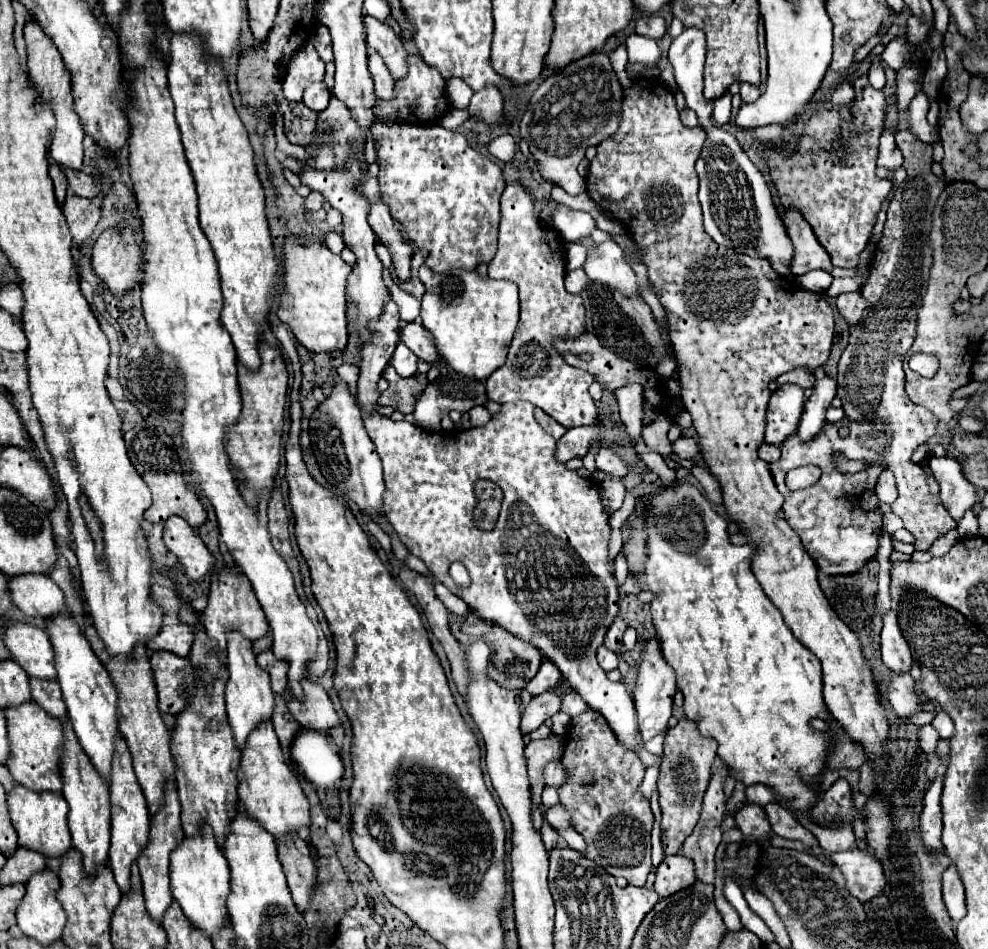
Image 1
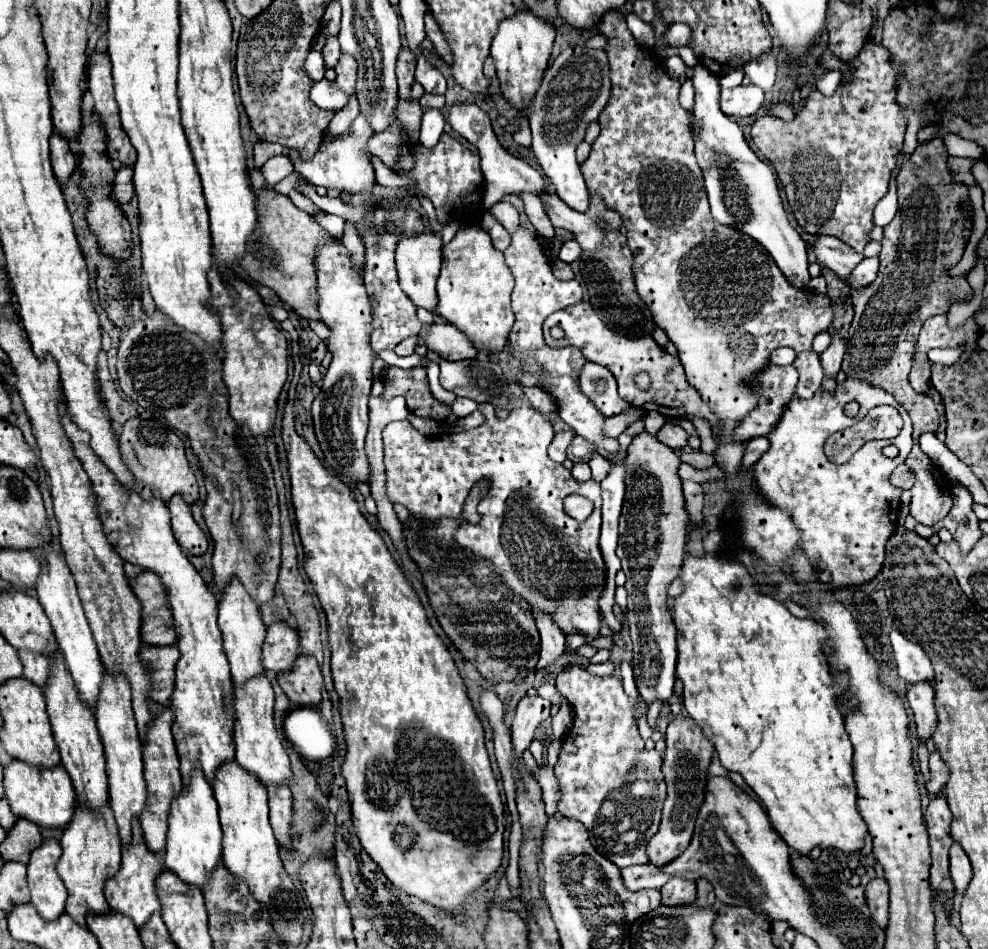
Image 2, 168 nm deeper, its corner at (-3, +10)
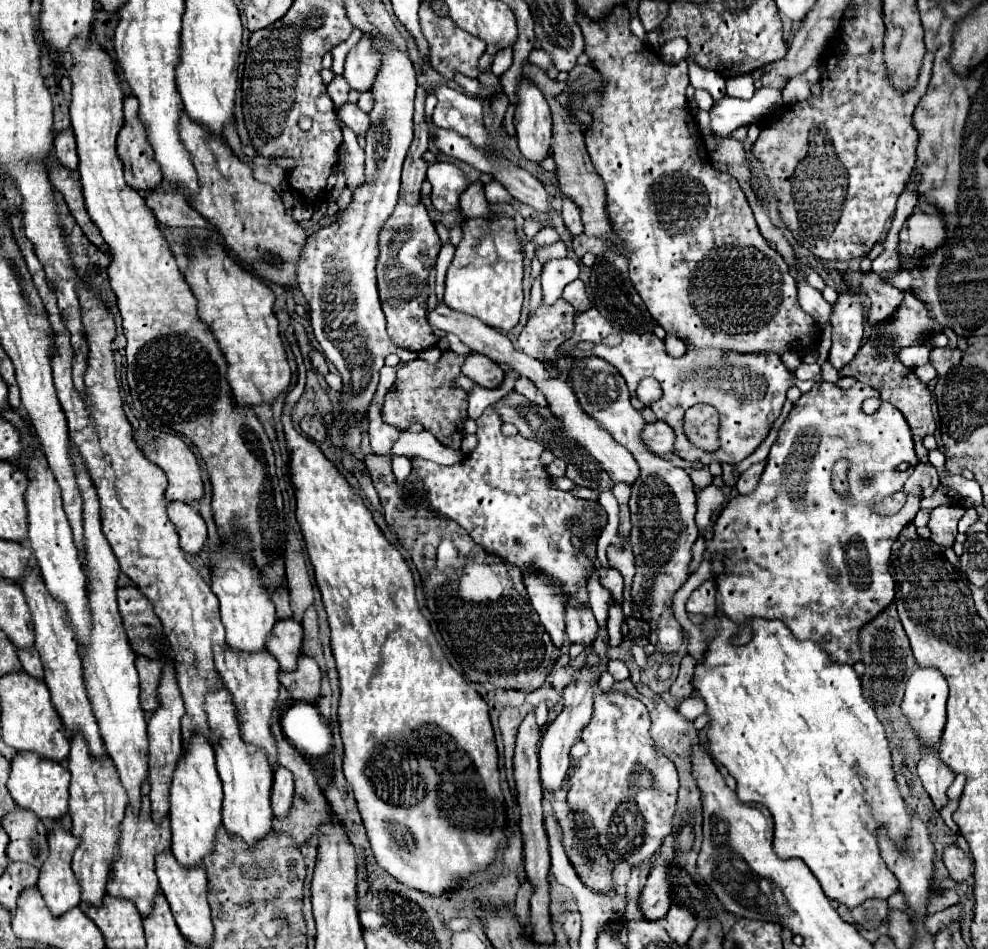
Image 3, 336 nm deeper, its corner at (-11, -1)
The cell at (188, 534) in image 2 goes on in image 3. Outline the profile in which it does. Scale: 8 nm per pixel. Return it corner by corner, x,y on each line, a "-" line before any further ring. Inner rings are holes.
168,503
168,519
178,531
180,547
192,555
196,555
206,541
206,523
200,513
186,503

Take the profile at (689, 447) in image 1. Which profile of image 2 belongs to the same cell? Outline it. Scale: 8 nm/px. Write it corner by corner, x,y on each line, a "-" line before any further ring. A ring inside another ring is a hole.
664,424
664,428
658,432
658,440
674,450
680,450
688,444
688,434
684,428
674,426
674,424

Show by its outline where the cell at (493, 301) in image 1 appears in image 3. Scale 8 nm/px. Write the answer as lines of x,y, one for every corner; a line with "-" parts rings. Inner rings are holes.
506,213
490,217
472,217
462,223
462,239
456,245
454,261
446,275
444,303
454,311
478,317
498,331
510,331
520,321
522,309
522,275
524,253
516,237
514,219

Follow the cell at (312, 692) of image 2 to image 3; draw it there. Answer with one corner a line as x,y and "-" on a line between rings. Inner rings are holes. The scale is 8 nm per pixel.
308,655
298,657
296,671
280,671
278,679
288,689
288,693
292,695
294,701
316,703
320,697
322,673
320,673
318,663

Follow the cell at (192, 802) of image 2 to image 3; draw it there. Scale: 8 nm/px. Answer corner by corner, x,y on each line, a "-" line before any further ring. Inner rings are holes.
194,737
192,745
182,751
176,763
170,787
170,821
172,821
172,851
178,863
192,867
204,861
214,849
216,829
222,823
222,783
214,765
214,749
204,737

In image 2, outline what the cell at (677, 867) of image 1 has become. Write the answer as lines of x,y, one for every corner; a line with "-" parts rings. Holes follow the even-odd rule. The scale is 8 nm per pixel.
670,878
662,886
662,904
690,904
696,898
696,882
688,878

